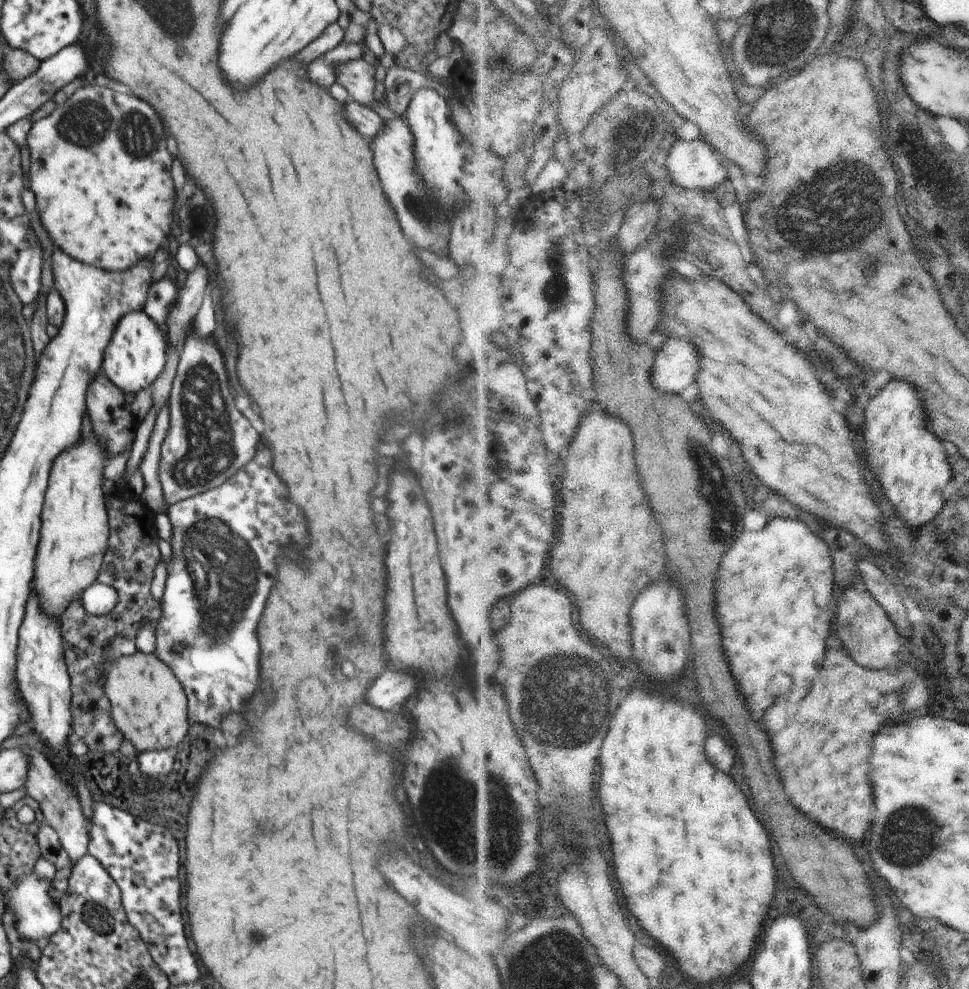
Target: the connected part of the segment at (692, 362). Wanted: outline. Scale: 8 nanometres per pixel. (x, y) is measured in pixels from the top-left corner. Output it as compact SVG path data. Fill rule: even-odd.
M671 338L667 342L656 360L654 384L668 392L686 392L702 372L698 346L682 338Z

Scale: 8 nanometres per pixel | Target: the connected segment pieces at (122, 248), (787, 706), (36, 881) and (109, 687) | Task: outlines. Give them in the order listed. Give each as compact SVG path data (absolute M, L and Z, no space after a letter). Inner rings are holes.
M104 86L80 88L50 115L33 124L27 145L30 150L29 189L35 194L35 208L54 247L108 272L128 270L146 256L166 248L174 204L174 186L166 170L172 154L166 150L160 120L146 102ZM64 112L72 122L64 122Z
M846 648L828 650L826 668L828 670L818 674L818 680L812 682L810 694L805 696L804 688L802 696L802 688L798 685L798 695L790 688L790 694L779 696L774 702L774 708L762 716L761 724L764 730L768 730L770 740L774 742L778 768L782 772L782 778L786 780L788 796L794 798L798 808L812 814L812 818L818 816L820 824L826 830L840 834L840 838L852 843L856 838L865 838L878 814L870 762L874 754L874 736L898 716L920 710L928 702L928 688L924 684L924 676L918 674L919 669L916 670L915 666L904 666L894 674L890 670L864 668L850 656Z
M33 872L20 876L14 884L14 888L8 889L5 906L14 914L14 926L16 932L20 936L22 942L38 942L40 938L46 938L55 932L58 932L61 927L61 912L58 904L52 900L50 891L52 890L51 881L46 878L40 878Z
M136 651L133 655L120 655L109 664L105 679L105 693L111 704L115 726L122 732L123 738L134 744L138 753L144 750L166 750L182 742L190 728L186 718L186 694L174 672L155 653Z

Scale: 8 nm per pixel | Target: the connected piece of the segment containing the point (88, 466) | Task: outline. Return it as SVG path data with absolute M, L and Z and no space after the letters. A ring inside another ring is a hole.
M98 438L80 440L62 452L48 478L48 492L42 508L40 546L34 564L34 598L40 608L62 621L68 606L82 600L86 588L98 580L110 536L109 516L102 491L108 454Z

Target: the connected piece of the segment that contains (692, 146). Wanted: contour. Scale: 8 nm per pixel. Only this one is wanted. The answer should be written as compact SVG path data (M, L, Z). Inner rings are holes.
M678 139L669 151L667 167L672 181L676 185L686 189L698 190L700 188L700 190L710 193L730 178L725 161L725 152L716 150L716 147L706 139L694 142Z

